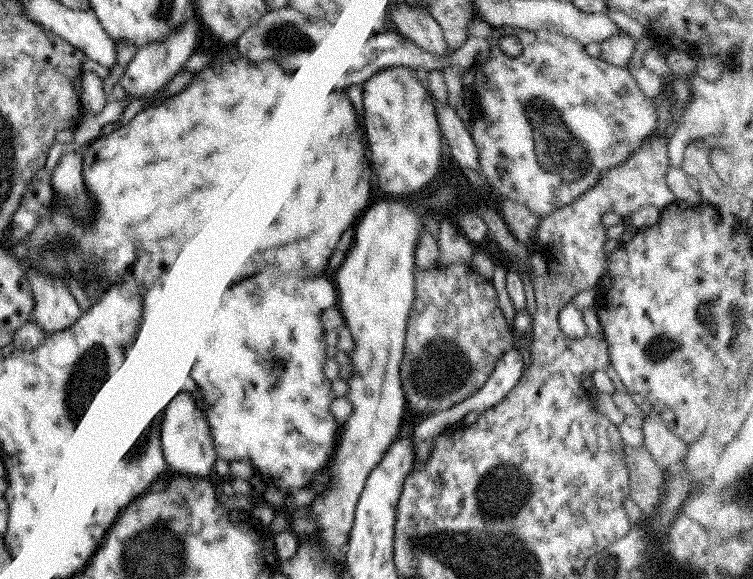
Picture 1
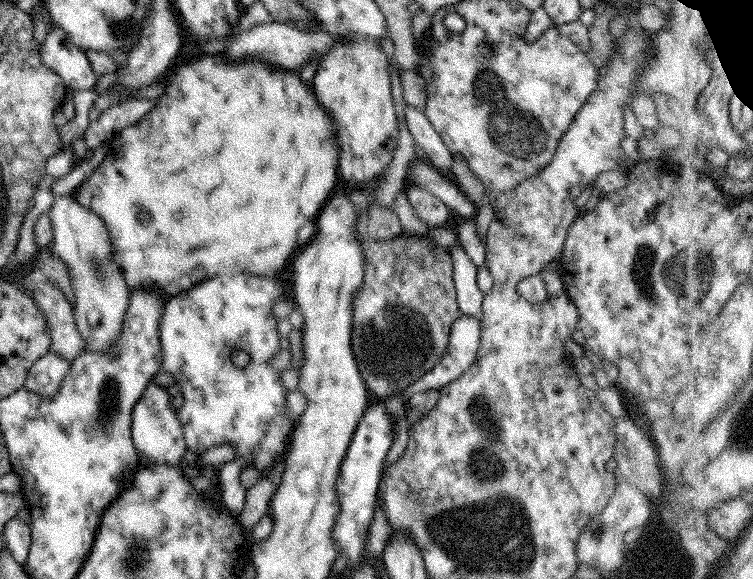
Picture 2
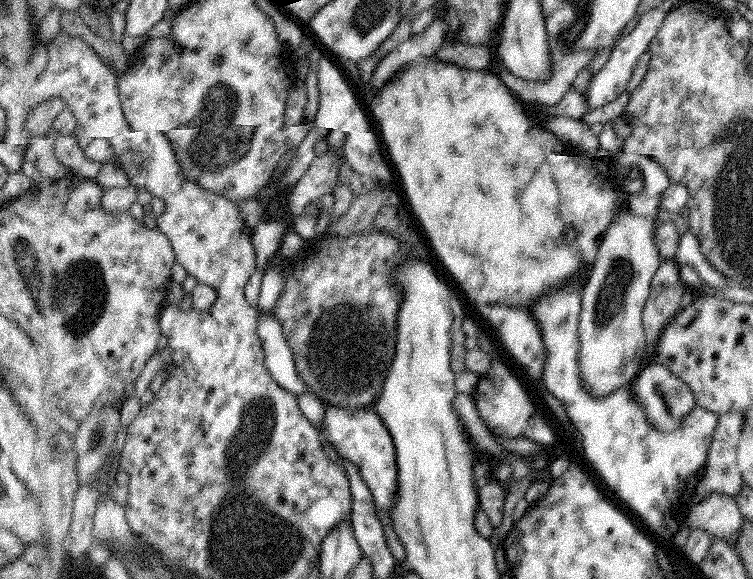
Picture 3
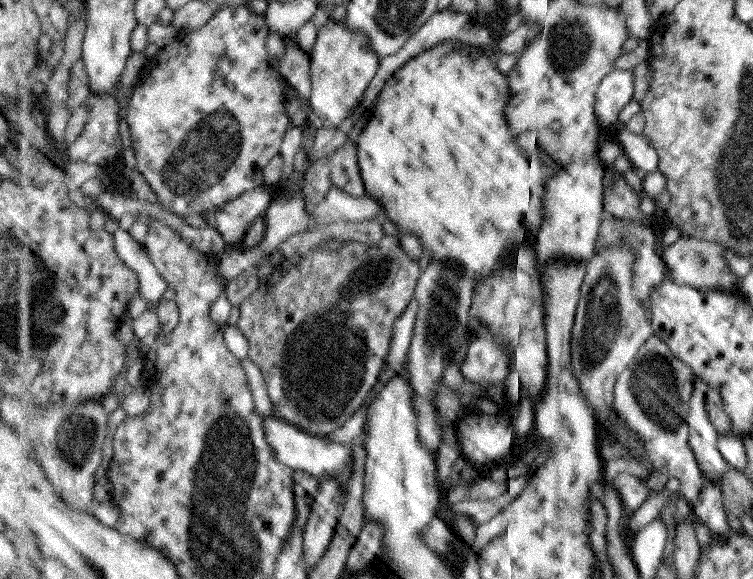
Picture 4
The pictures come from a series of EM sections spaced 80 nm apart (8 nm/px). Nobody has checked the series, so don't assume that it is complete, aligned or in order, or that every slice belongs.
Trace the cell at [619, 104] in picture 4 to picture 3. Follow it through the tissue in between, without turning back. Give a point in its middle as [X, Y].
[610, 84]

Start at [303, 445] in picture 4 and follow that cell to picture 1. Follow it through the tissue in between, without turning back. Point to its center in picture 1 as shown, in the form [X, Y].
[369, 545]

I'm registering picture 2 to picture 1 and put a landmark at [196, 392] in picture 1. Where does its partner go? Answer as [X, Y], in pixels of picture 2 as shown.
[159, 389]

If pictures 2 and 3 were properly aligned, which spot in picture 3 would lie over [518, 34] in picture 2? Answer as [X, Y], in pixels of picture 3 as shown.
[188, 45]

